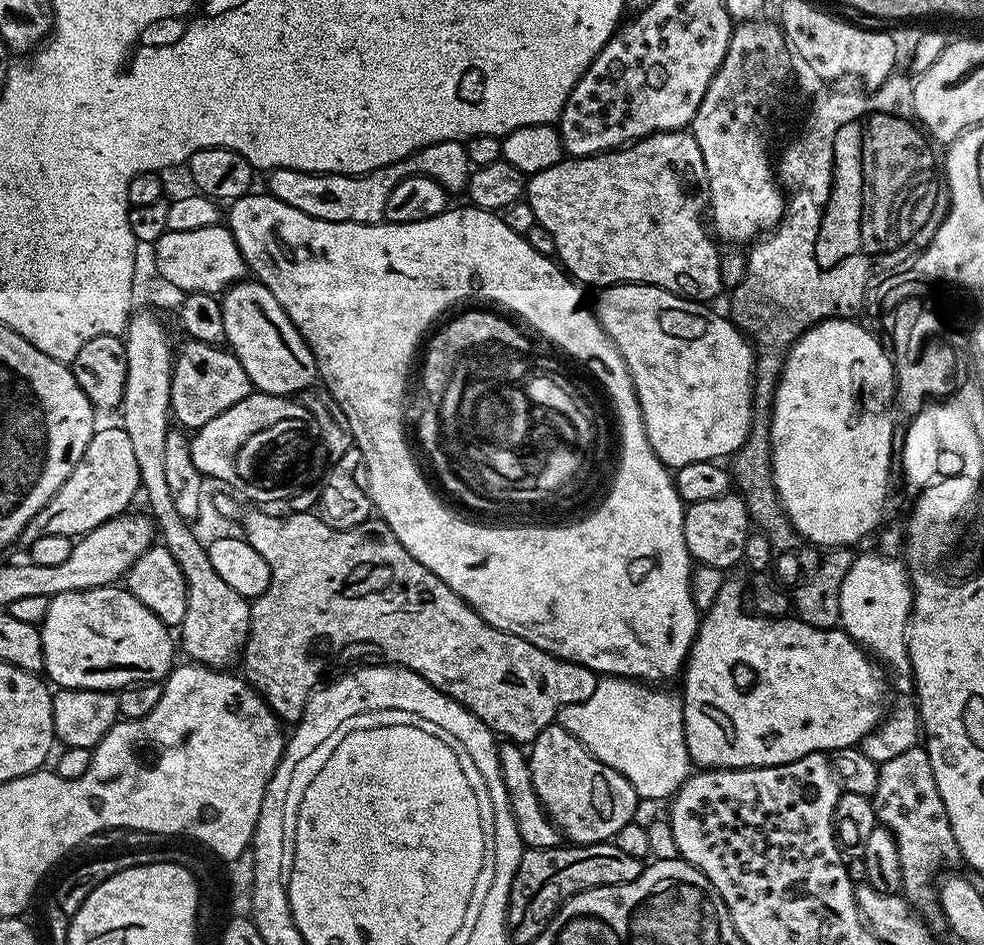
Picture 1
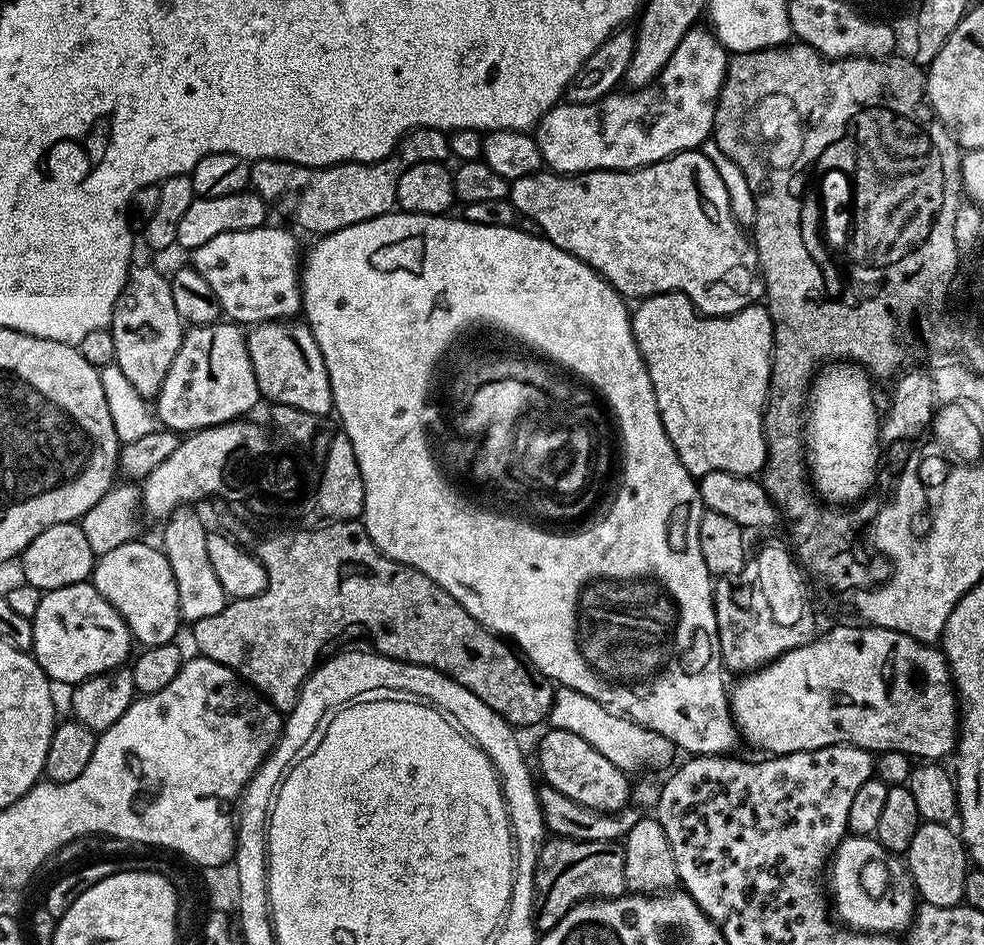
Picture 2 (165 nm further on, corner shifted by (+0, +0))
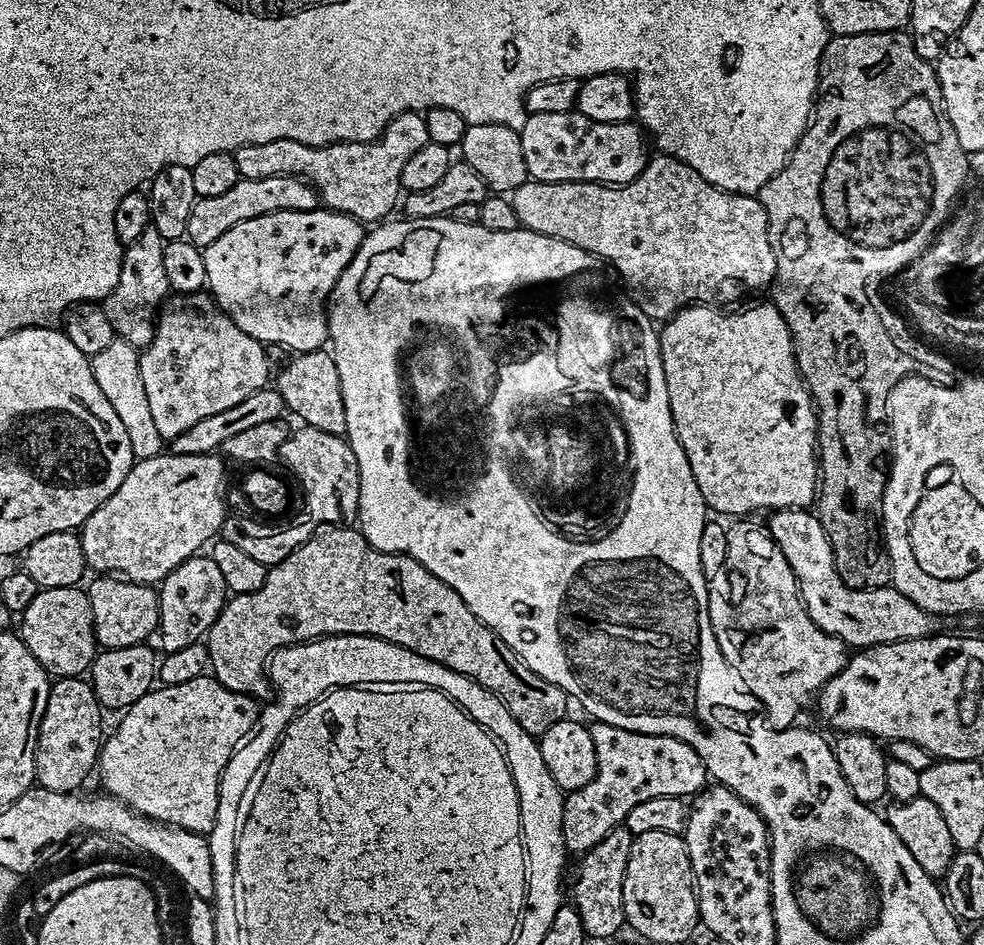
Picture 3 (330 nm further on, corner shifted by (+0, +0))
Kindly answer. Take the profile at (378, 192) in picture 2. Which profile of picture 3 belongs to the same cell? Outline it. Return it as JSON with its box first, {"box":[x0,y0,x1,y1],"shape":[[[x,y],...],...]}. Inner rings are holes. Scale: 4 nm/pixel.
{"box":[236,112,430,226],"shape":[[[403,112],[385,126],[384,132],[378,139],[366,142],[338,142],[326,146],[306,146],[302,142],[294,142],[290,138],[278,138],[274,142],[262,142],[254,146],[242,146],[236,149],[236,165],[243,179],[270,178],[271,176],[299,176],[311,184],[315,189],[319,203],[331,212],[341,212],[353,216],[365,226],[375,225],[389,215],[392,207],[397,207],[402,196],[400,179],[406,161],[412,155],[422,150],[422,146],[430,143],[426,134],[426,122],[423,115],[418,112]]]}

